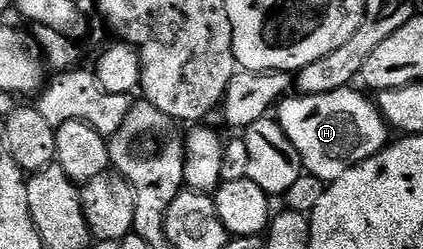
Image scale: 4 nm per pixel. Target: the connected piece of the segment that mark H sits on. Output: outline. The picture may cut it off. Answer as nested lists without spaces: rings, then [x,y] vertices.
[[[350,86],[336,92],[321,93],[319,96],[291,94],[284,97],[275,110],[276,121],[297,148],[306,173],[317,176],[325,184],[339,179],[349,168],[371,159],[389,144],[391,138],[390,127],[378,110],[378,105],[372,99],[370,101],[366,93],[363,95],[355,89]]]

